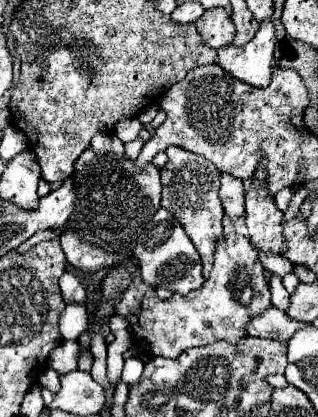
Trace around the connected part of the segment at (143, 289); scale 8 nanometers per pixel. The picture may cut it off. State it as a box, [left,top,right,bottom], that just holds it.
[115,234,273,360]

